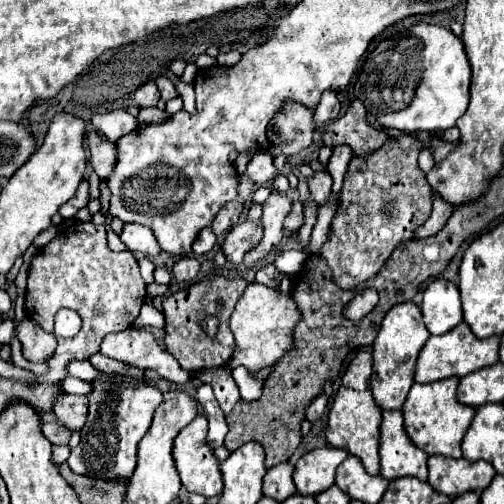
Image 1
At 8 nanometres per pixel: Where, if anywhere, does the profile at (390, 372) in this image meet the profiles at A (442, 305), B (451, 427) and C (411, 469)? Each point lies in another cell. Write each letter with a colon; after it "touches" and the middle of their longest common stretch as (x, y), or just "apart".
A: touches (423, 321)
B: touches (406, 396)
C: touches (391, 409)

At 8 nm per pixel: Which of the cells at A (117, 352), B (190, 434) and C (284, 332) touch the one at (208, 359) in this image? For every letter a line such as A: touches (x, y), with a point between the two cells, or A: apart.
A: touches (178, 362)
B: apart
C: touches (229, 321)

